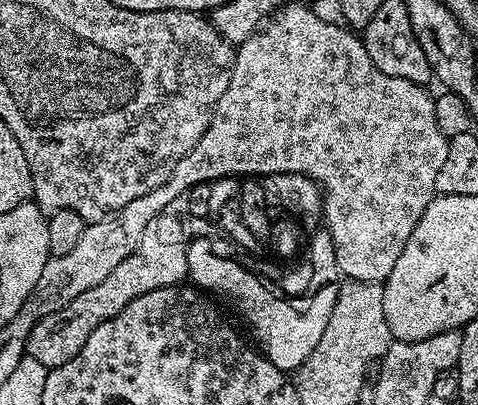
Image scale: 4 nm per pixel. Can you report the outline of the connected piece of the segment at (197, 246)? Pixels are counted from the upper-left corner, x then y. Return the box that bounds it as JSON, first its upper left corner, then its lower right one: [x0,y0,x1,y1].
[186,237,332,373]

